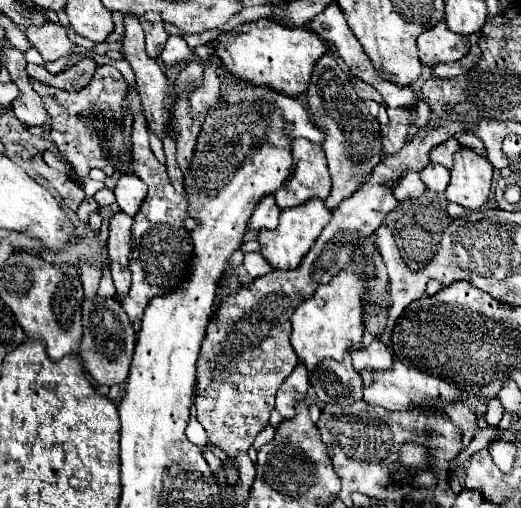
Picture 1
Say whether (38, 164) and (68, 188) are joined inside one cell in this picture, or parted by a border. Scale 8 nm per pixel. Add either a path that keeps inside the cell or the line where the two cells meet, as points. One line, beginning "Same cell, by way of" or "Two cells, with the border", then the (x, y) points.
Same cell, by way of (64, 189)

